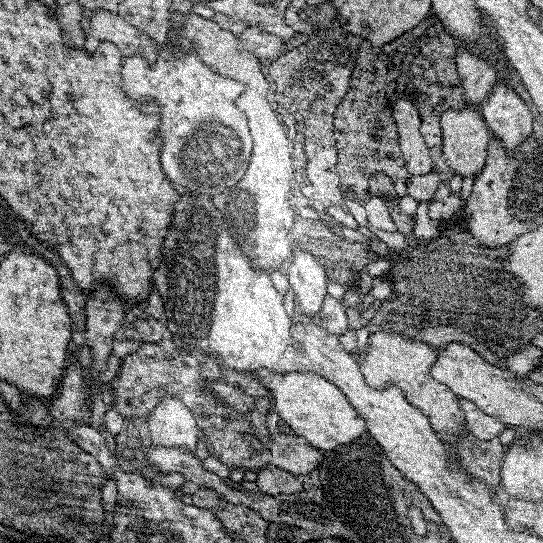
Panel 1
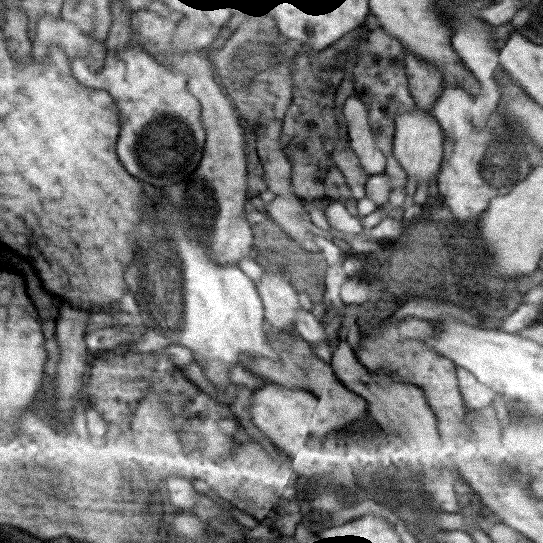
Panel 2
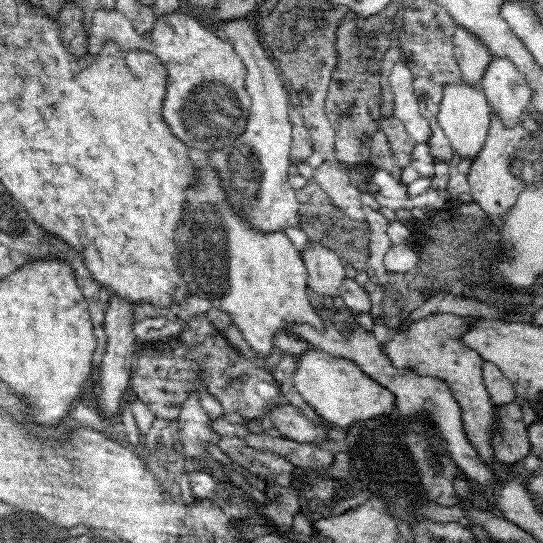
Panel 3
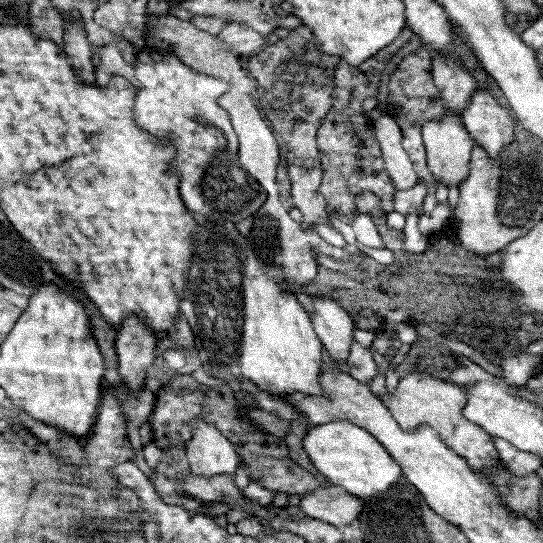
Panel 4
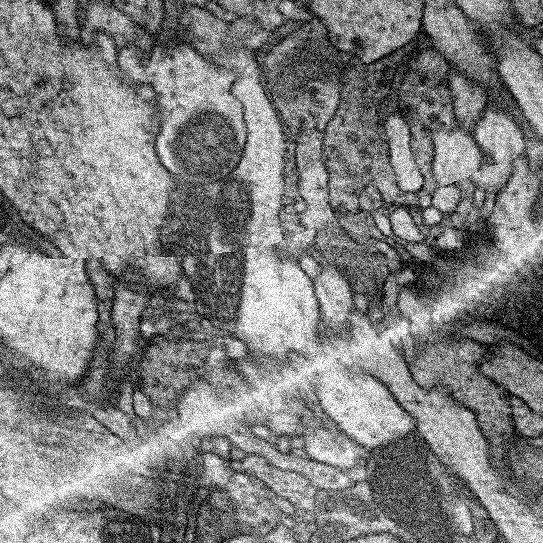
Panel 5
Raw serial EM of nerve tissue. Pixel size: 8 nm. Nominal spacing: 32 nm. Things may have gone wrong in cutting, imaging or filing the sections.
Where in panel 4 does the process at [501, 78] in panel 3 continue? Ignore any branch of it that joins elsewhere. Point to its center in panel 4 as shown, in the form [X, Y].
[489, 122]

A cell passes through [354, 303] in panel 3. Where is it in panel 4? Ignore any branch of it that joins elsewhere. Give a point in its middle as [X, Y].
[362, 366]

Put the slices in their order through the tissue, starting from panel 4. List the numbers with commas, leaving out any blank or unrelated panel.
4, 1, 5, 2, 3

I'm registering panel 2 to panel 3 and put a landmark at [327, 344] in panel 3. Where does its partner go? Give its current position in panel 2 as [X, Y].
[286, 378]

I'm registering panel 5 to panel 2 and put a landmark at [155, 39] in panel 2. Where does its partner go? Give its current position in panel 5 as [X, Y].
[205, 38]

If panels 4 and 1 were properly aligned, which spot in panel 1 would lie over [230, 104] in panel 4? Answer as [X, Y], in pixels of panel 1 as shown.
[248, 105]

